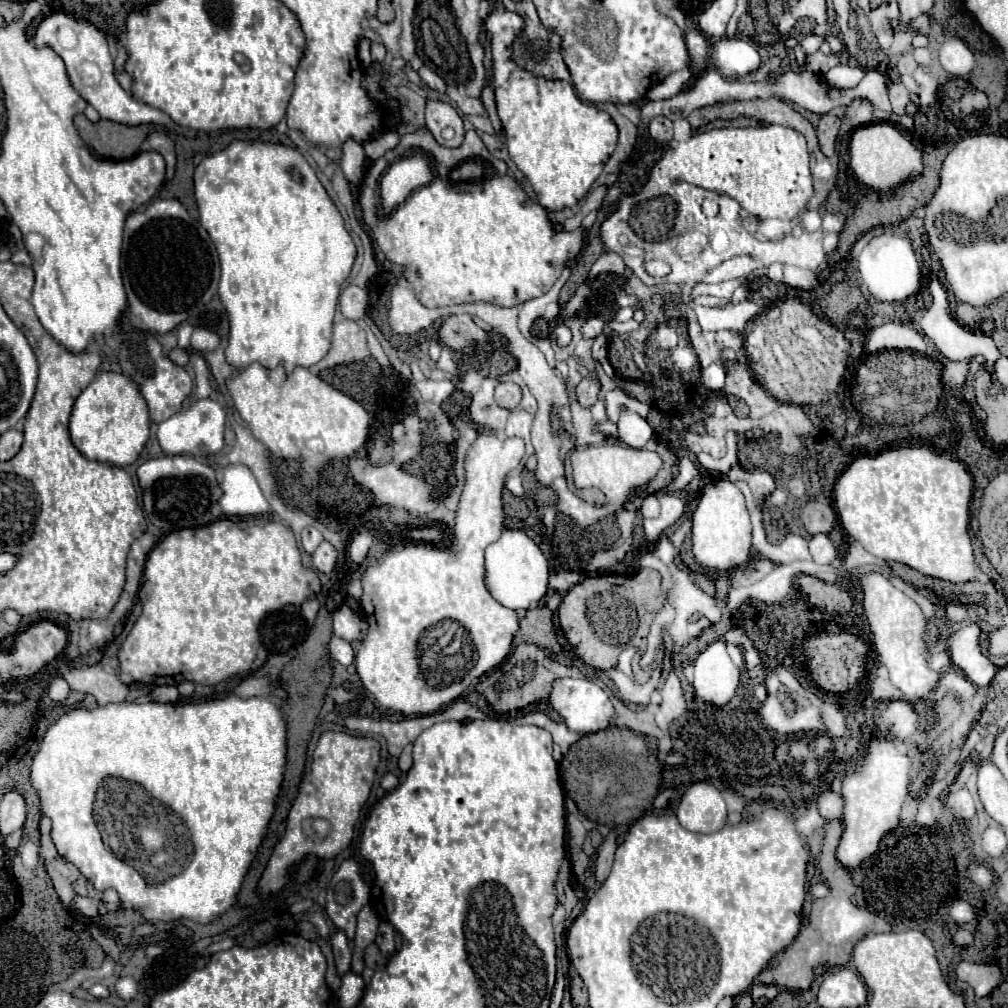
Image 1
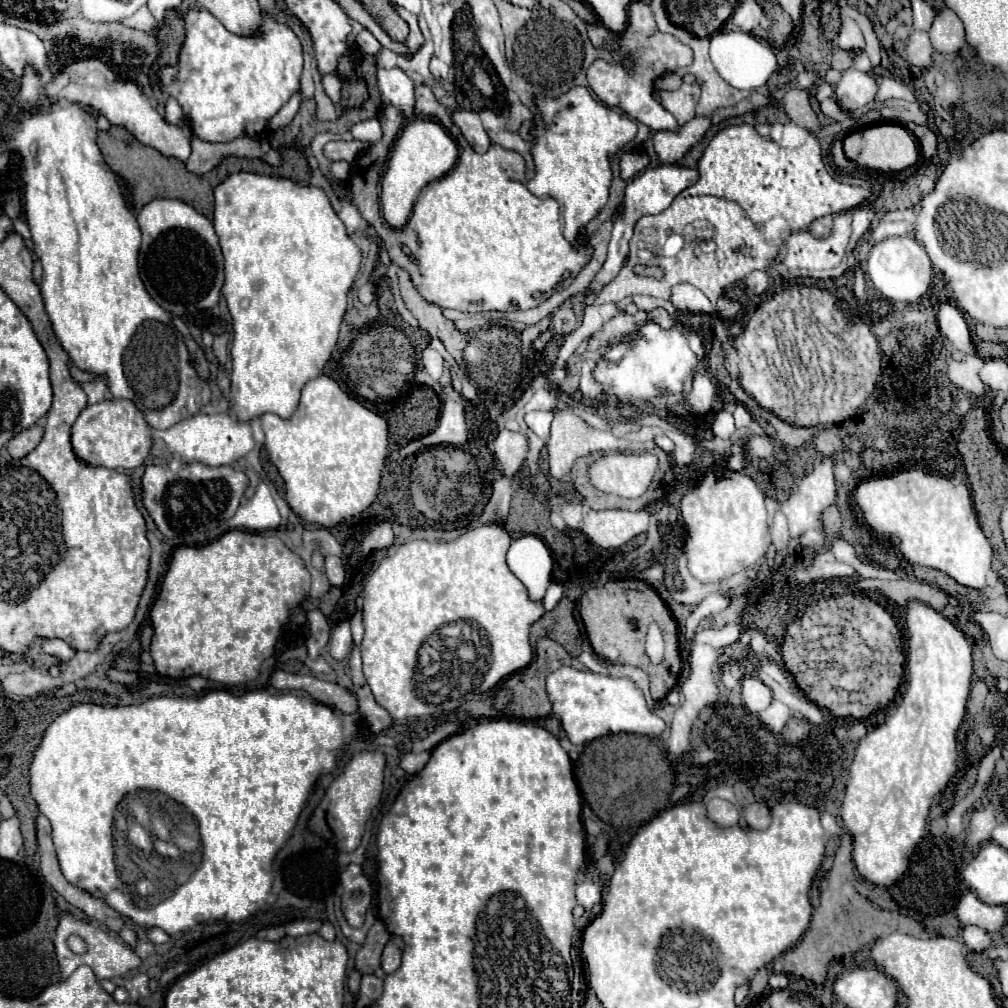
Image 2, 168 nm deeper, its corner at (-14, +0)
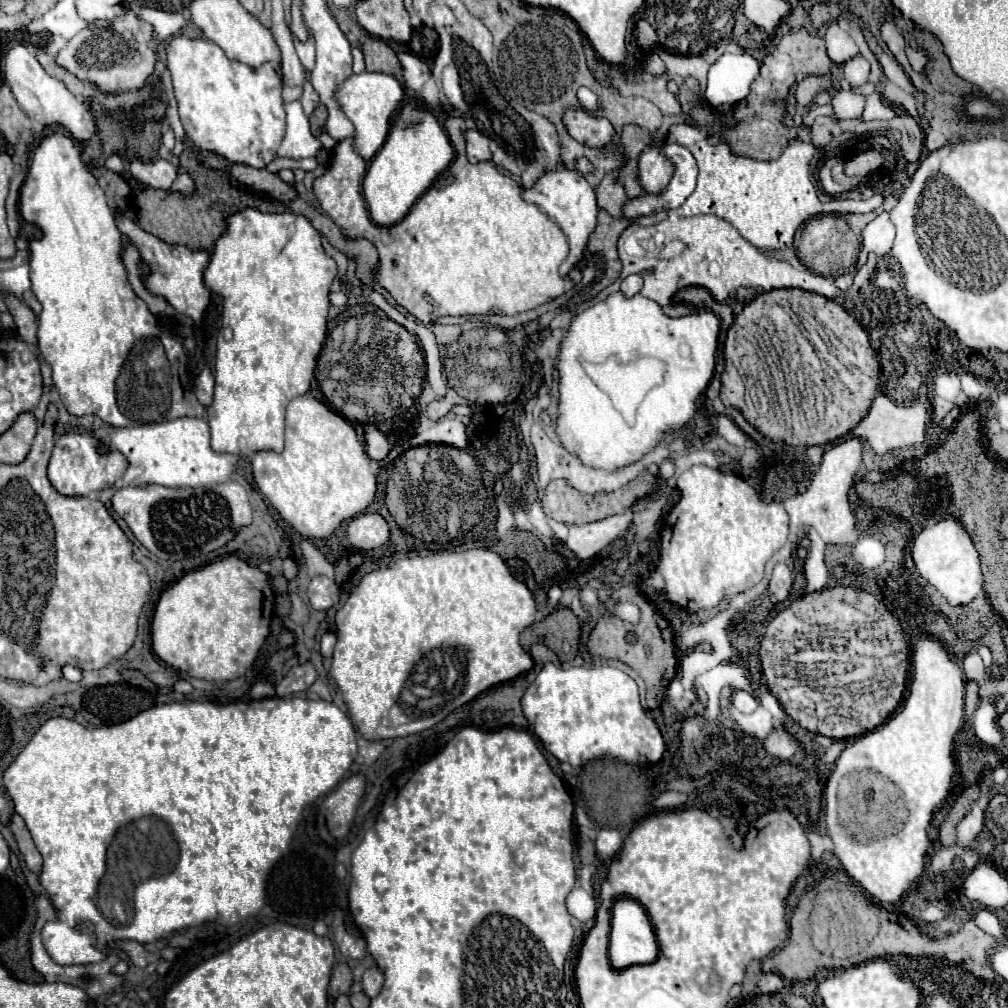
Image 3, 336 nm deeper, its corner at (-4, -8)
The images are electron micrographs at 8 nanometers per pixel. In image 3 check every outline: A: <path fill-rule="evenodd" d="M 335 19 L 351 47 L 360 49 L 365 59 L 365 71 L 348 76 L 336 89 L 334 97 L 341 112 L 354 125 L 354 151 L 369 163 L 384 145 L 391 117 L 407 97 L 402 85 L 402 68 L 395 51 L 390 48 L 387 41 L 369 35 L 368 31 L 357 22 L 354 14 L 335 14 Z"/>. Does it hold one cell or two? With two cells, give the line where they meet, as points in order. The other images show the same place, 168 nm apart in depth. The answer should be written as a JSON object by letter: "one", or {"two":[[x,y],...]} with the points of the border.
{"A":{"two":[[364,71],[376,71],[393,75],[401,84]]}}

